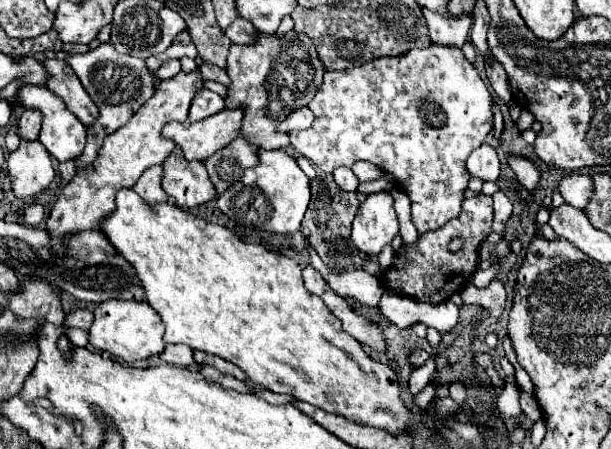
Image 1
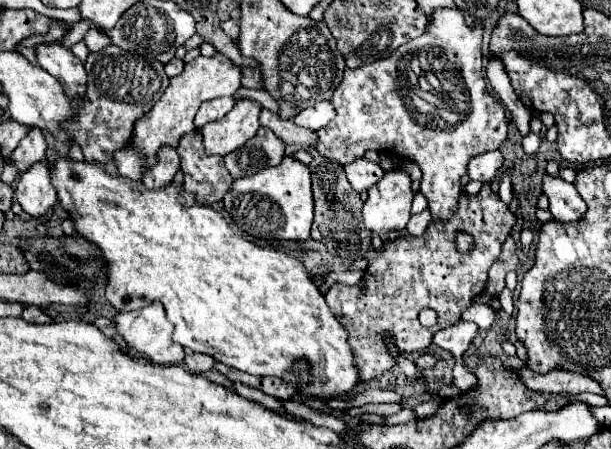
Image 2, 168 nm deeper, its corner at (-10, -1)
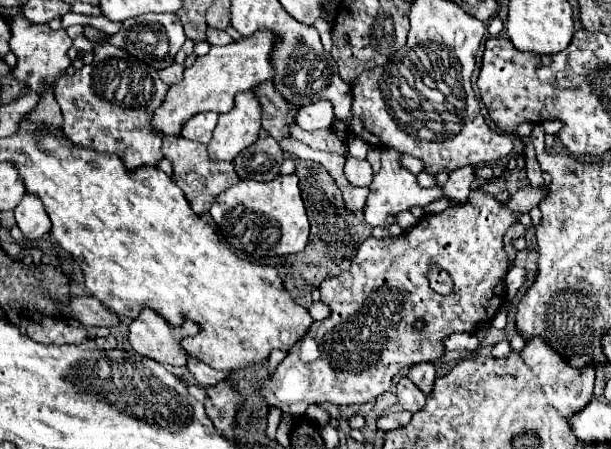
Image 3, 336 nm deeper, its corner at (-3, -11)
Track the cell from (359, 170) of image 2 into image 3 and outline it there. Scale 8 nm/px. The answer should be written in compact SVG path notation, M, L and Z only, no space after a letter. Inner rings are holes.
M347 157L345 177L347 177L347 181L349 181L351 187L369 187L369 183L373 179L373 171L371 171L369 161Z

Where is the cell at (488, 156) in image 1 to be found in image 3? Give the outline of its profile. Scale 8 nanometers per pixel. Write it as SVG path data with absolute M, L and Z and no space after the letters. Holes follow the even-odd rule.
M461 167L449 173L449 181L443 185L443 191L449 199L465 203L471 193L471 183L475 181L473 167Z

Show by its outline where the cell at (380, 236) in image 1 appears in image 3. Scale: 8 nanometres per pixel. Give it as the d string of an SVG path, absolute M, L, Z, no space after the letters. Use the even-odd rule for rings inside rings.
M381 149L383 155L381 155L381 171L373 177L373 183L369 185L369 197L367 197L367 203L365 203L365 209L363 209L363 215L365 215L365 221L371 225L371 227L383 227L387 229L389 223L387 223L387 217L389 215L397 215L401 211L407 211L415 205L429 205L431 201L437 201L437 199L443 199L445 193L439 189L439 187L433 187L433 189L423 189L417 185L417 179L413 173L409 171L403 171L401 165L399 165L399 155L395 149Z

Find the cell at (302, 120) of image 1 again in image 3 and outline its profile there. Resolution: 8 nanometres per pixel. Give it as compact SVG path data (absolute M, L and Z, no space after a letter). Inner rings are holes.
M315 101L299 109L295 123L305 131L317 131L317 129L329 129L333 119L335 119L333 105L329 101Z

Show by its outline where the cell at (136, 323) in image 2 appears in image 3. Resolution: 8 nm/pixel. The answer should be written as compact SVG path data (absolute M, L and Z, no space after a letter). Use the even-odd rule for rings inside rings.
M151 309L141 311L141 317L133 319L129 325L129 345L143 357L149 357L167 367L183 367L187 363L187 353L181 349L179 341L187 335L195 335L197 325L185 321L181 329L173 329L167 321Z

